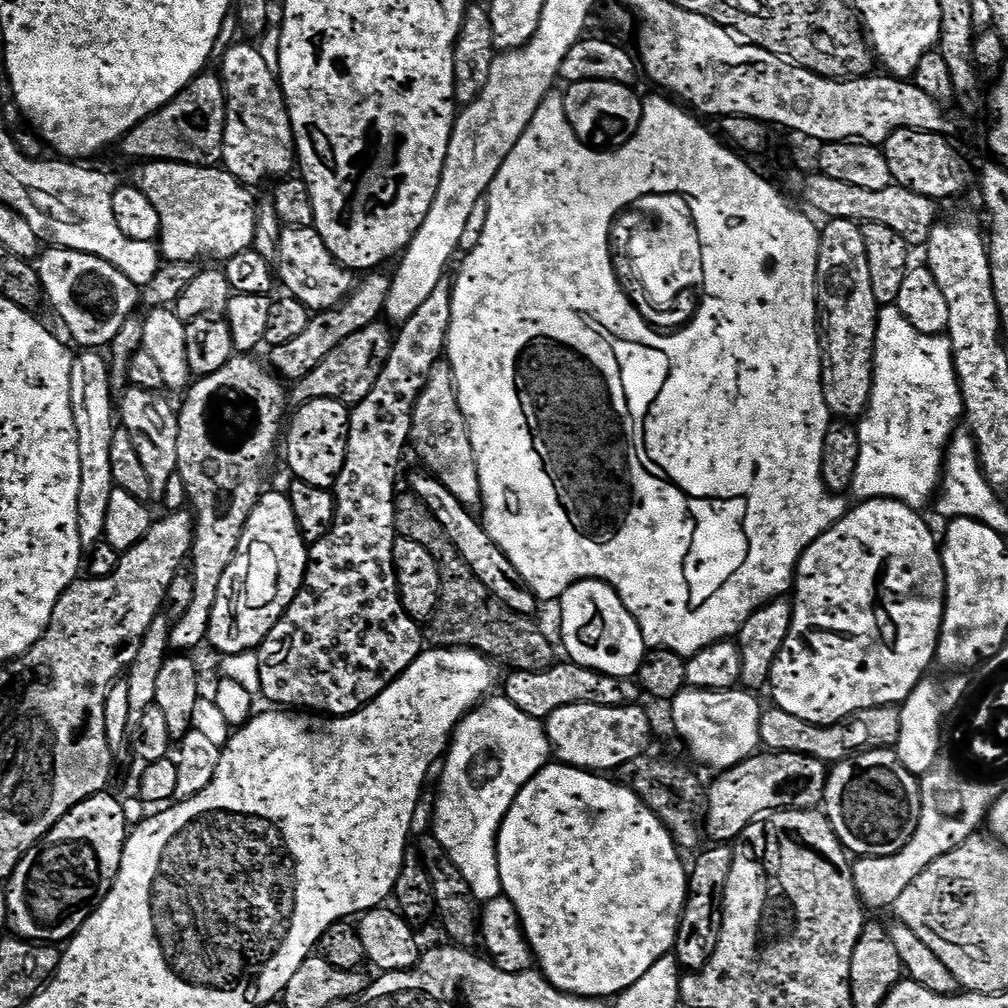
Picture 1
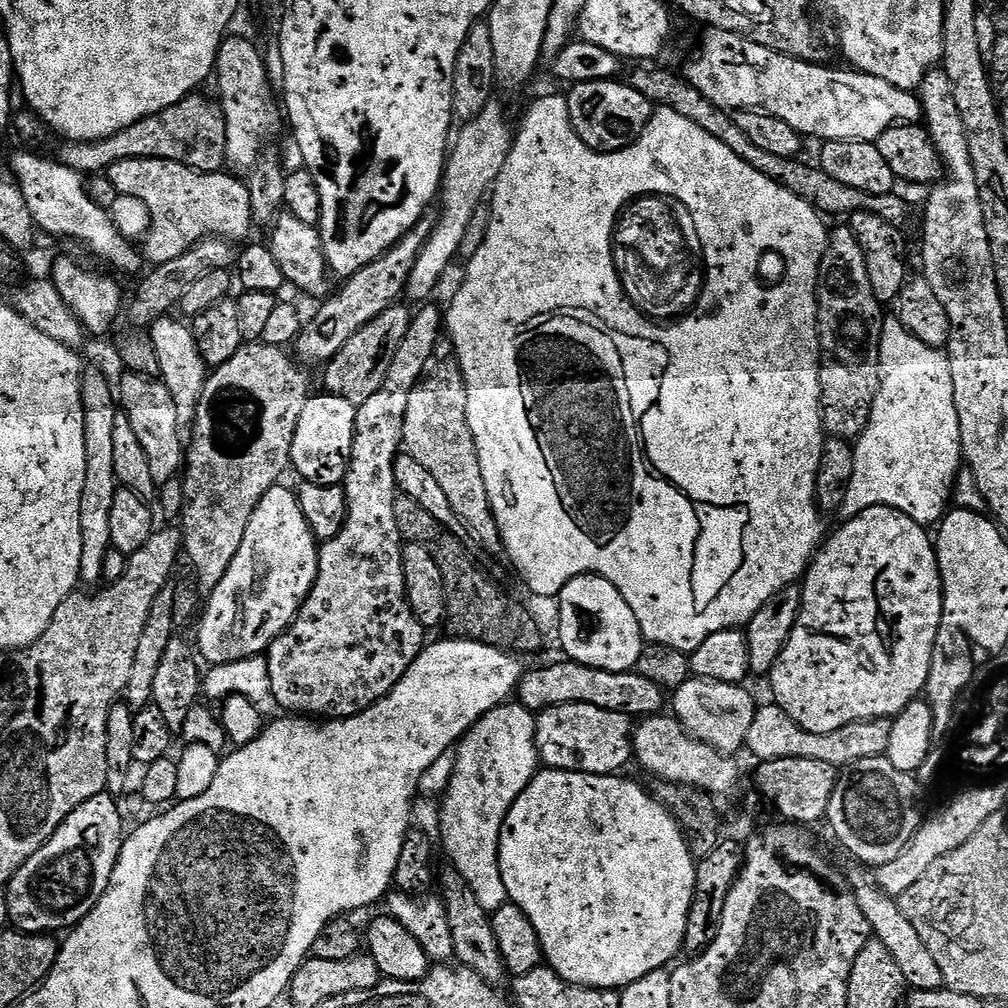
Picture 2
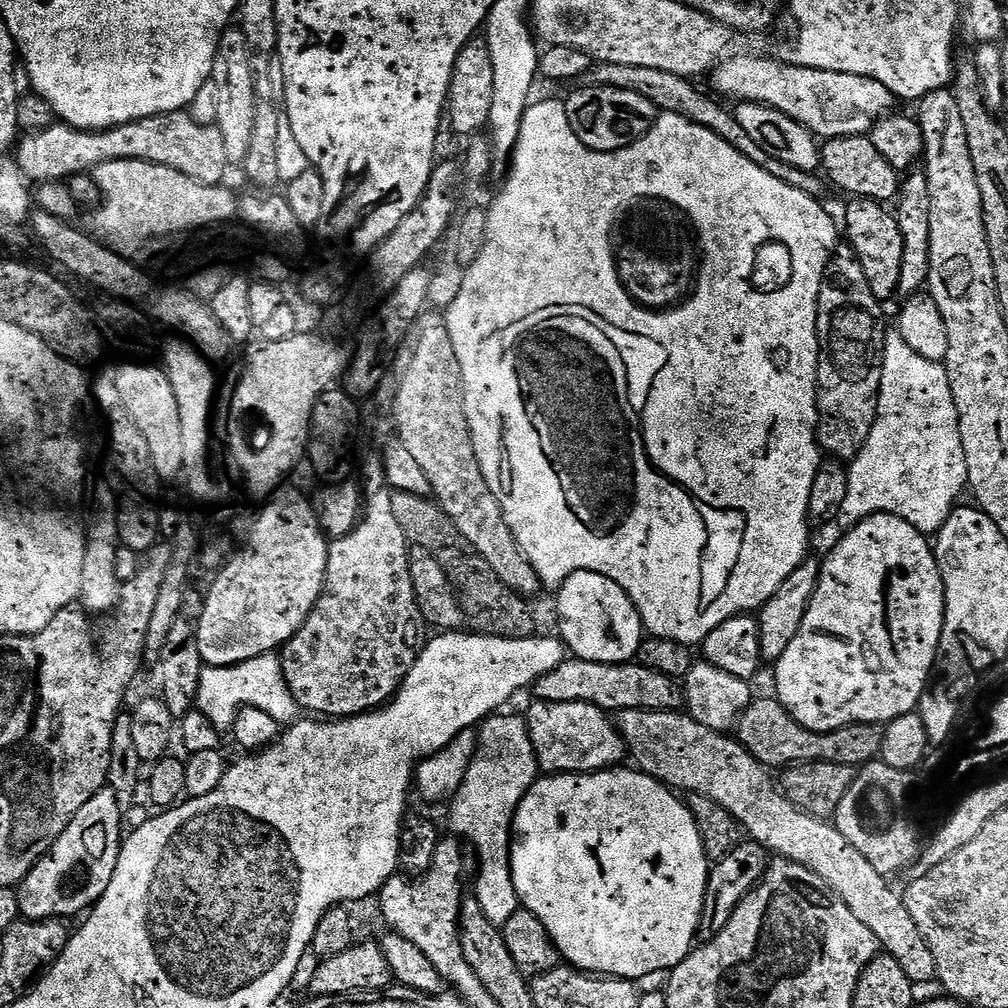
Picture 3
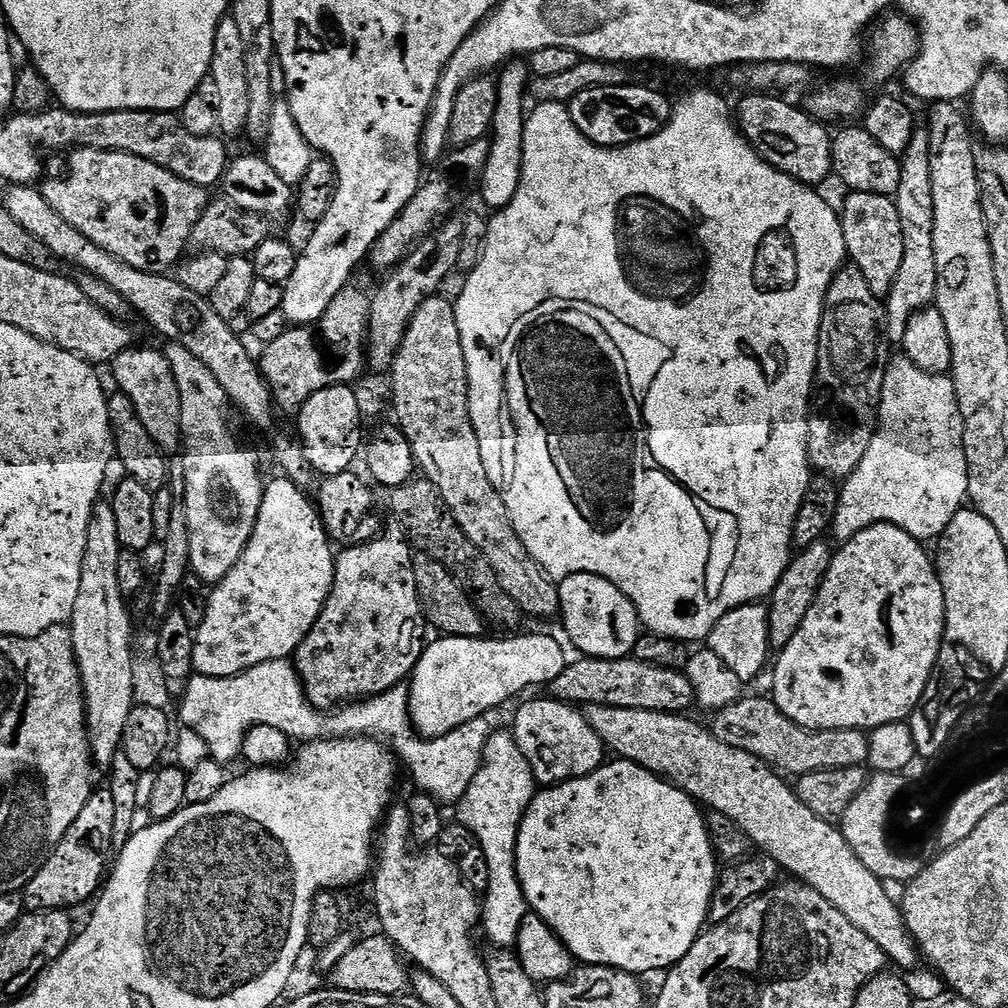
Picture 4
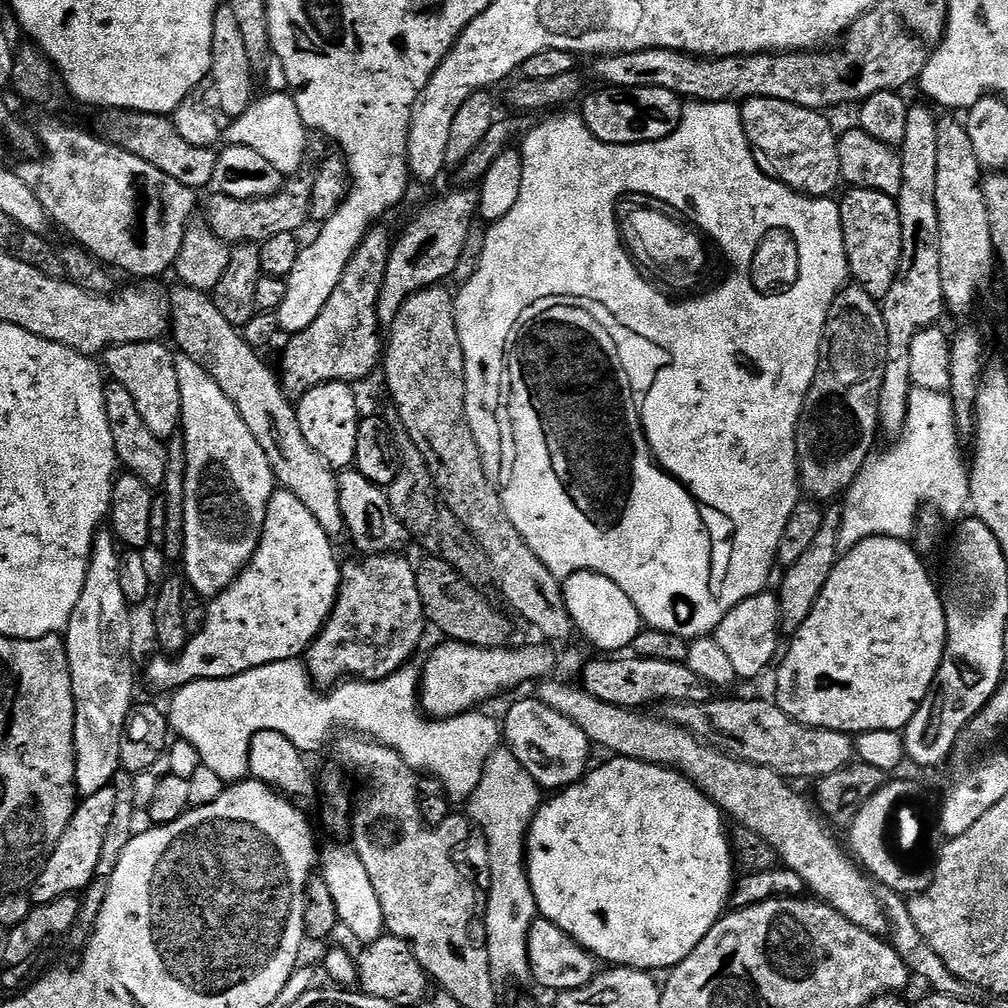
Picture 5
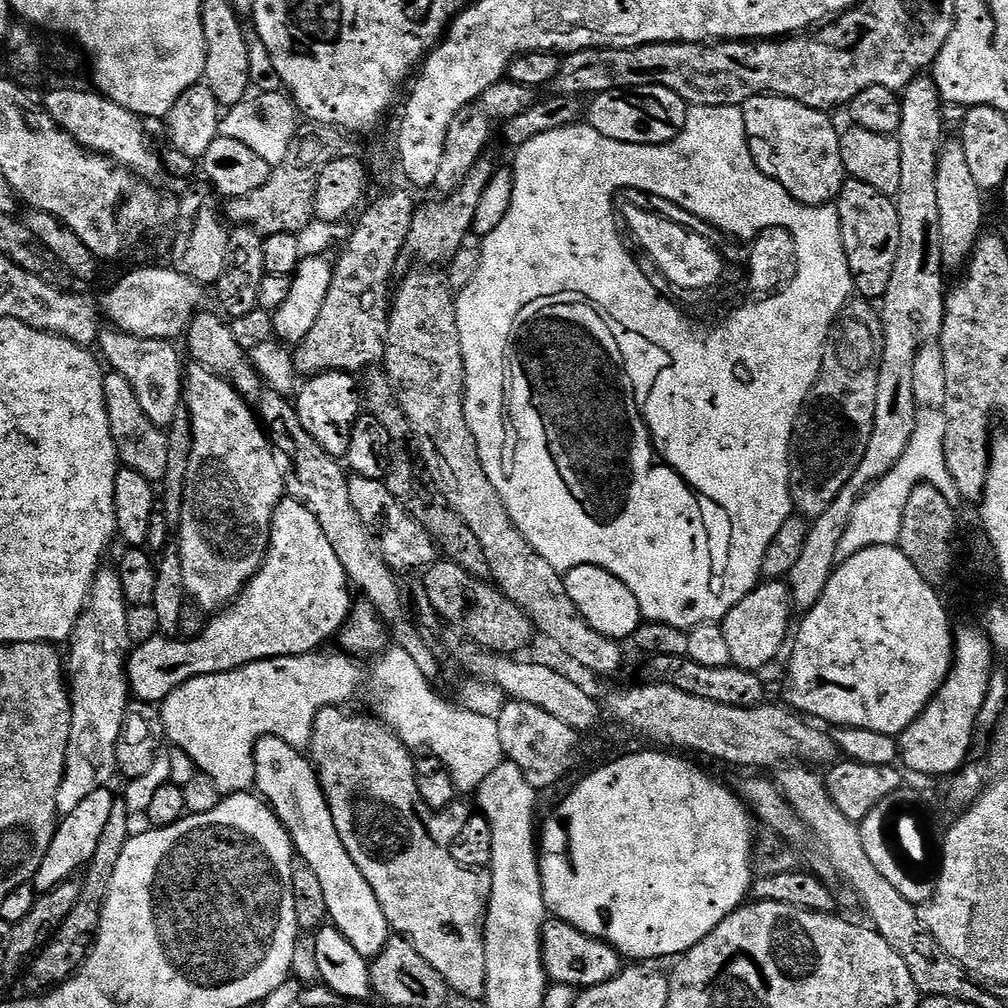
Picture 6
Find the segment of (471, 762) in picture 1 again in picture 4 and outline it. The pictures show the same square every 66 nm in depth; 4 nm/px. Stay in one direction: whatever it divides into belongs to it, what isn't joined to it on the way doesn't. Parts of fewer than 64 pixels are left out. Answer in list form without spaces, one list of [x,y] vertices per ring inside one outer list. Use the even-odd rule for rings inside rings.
[[[496,730],[486,742],[484,761],[478,774],[474,774],[474,782],[470,782],[470,790],[466,790],[454,808],[461,826],[480,843],[480,852],[488,867],[488,889],[484,896],[482,892],[482,925],[485,934],[496,943],[493,945],[504,950],[515,945],[522,918],[530,911],[516,869],[516,843],[522,818],[537,791],[530,766],[522,750],[518,750],[518,742],[511,731]]]

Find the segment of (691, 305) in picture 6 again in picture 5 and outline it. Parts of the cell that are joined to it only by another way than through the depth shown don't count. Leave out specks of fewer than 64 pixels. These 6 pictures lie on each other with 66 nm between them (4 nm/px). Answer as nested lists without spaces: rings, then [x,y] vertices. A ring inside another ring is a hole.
[[[624,188],[624,192],[616,192],[612,196],[612,228],[616,228],[616,248],[620,248],[620,256],[628,260],[628,268],[636,272],[636,280],[656,296],[656,300],[664,300],[664,304],[672,304],[672,308],[688,308],[688,304],[696,304],[696,300],[708,300],[712,292],[720,292],[720,288],[728,288],[728,280],[732,276],[740,276],[740,268],[744,268],[744,280],[748,280],[748,288],[760,296],[760,300],[780,300],[780,296],[788,296],[788,292],[793,289],[788,284],[780,284],[780,288],[762,288],[756,284],[754,278],[754,252],[758,252],[760,242],[776,228],[784,224],[772,224],[772,228],[764,228],[760,232],[760,240],[752,244],[752,256],[748,256],[748,264],[736,264],[728,252],[724,252],[724,244],[692,216],[692,204],[672,204],[672,200],[664,200],[664,196],[652,196],[652,192],[636,192],[636,188]],[[636,214],[656,214],[670,222],[672,226],[680,228],[684,234],[692,236],[698,244],[700,256],[694,260],[676,260],[676,262],[660,262],[656,260],[644,246],[636,226],[634,226],[634,216]]]

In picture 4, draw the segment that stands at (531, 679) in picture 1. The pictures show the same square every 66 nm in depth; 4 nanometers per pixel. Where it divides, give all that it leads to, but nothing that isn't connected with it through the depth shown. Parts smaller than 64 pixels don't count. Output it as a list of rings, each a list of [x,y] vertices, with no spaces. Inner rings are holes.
[[[584,656],[569,662],[562,674],[554,678],[550,685],[550,696],[553,700],[562,700],[566,704],[573,706],[618,706],[626,710],[654,710],[655,712],[675,712],[677,714],[687,713],[688,707],[696,704],[694,686],[690,682],[687,671],[666,670],[662,666],[650,666],[646,662],[635,658],[625,658],[622,660],[607,660],[597,656]]]

